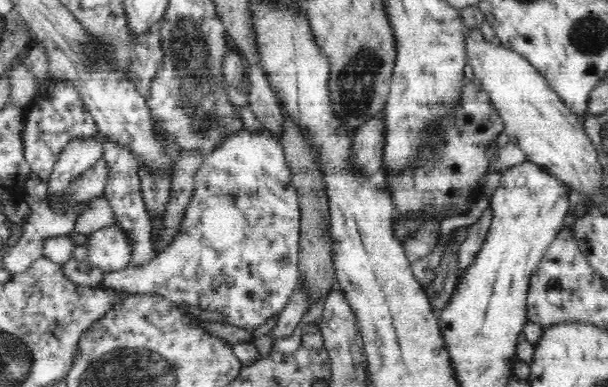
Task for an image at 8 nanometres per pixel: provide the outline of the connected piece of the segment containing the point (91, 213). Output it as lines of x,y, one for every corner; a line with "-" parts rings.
106,196
96,197
84,205
83,213
77,218
76,233
89,235
98,229
116,226
114,208
110,207

